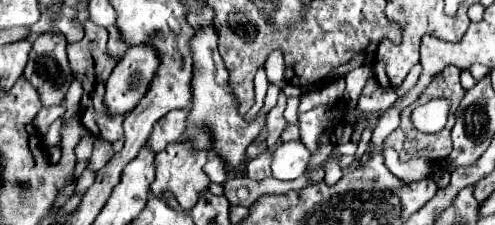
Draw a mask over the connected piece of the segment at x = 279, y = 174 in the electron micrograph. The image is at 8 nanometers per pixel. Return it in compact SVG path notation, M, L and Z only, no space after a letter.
M282 143L274 151L272 159L272 175L280 181L298 179L310 161L310 151L304 143Z

